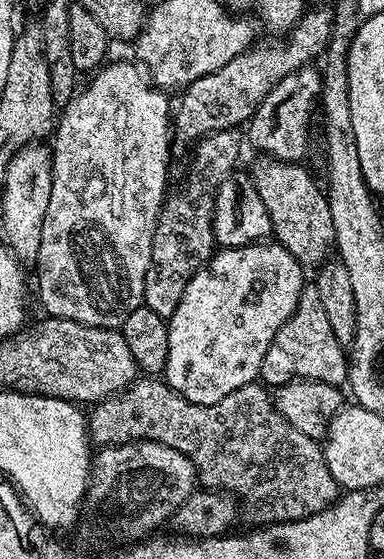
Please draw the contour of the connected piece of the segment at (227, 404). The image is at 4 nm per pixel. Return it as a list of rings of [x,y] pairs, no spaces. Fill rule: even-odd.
[[[142,379],[132,381],[130,386],[98,402],[98,404],[92,408],[95,410],[89,413],[89,436],[96,446],[124,445],[130,441],[159,441],[165,447],[173,447],[177,451],[181,451],[181,455],[185,455],[193,463],[198,484],[202,486],[202,488],[217,489],[224,493],[230,493],[238,498],[241,502],[242,512],[245,514],[245,517],[248,517],[248,519],[255,524],[252,525],[255,527],[270,527],[272,525],[282,525],[288,521],[300,521],[306,517],[313,516],[314,513],[320,513],[321,511],[330,509],[331,506],[339,500],[341,496],[341,486],[335,482],[333,475],[329,475],[329,467],[323,458],[323,450],[320,442],[309,435],[301,435],[301,431],[297,431],[297,427],[290,425],[290,423],[281,416],[278,409],[276,409],[272,394],[268,392],[262,384],[252,383],[241,387],[229,395],[225,395],[225,399],[221,399],[212,405],[198,405],[197,403],[189,403],[189,399],[185,399],[180,393],[175,393],[171,390],[167,386],[166,380],[143,380],[147,381],[142,381]]]

